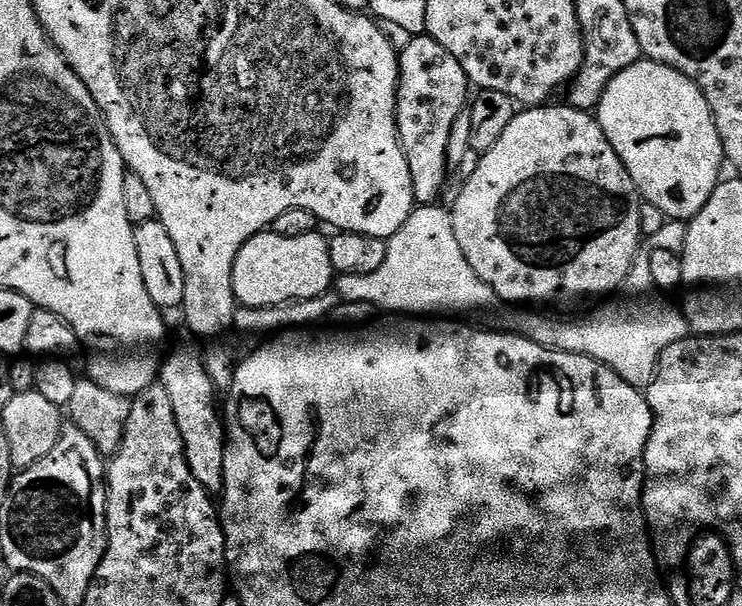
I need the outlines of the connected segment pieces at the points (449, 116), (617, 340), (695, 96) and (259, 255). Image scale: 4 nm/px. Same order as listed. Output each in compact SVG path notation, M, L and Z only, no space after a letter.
M430 35L414 36L407 41L405 48L399 49L400 81L396 87L396 129L400 135L400 148L406 158L406 166L410 166L410 182L412 198L417 205L432 206L437 203L440 191L448 180L450 169L446 158L446 146L450 146L450 129L454 126L454 118L465 111L470 100L470 85L466 78L466 70Z
M620 300L617 304L598 309L585 320L555 320L552 314L539 316L536 313L539 311L517 310L512 306L503 310L505 312L501 314L499 324L503 331L526 338L546 350L594 358L630 382L630 386L641 390L652 385L666 346L674 346L674 342L683 340L690 332L683 311L679 307L671 308L668 304L655 308L652 304L631 304L628 300Z
M641 58L606 85L598 119L610 146L614 146L626 166L636 191L647 203L649 200L668 220L688 222L700 213L720 183L720 167L725 167L726 161L712 111L695 80L656 60Z
M271 230L250 237L234 258L234 294L237 305L246 308L276 308L297 300L318 298L334 284L328 250L329 237L319 231L302 234L302 238L282 238Z

